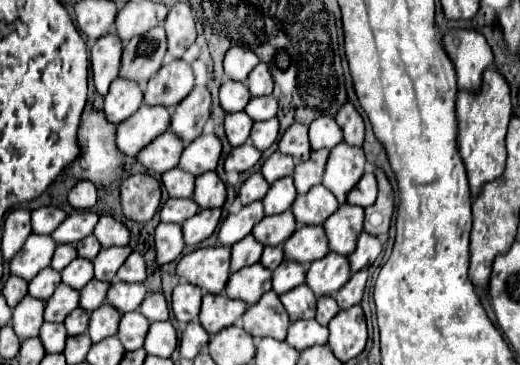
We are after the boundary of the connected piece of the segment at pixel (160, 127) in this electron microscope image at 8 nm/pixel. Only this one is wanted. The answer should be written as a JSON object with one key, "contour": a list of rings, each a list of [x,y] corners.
{"contour":[[[143,104],[137,114],[117,126],[117,148],[135,158],[149,142],[169,128],[171,114],[167,108],[153,108]]]}

